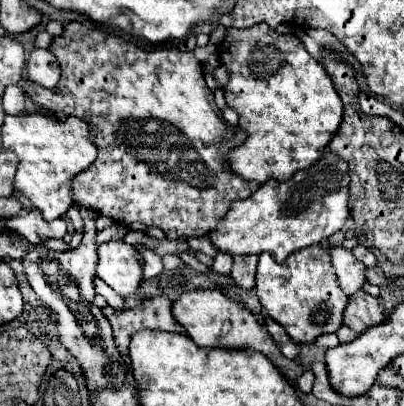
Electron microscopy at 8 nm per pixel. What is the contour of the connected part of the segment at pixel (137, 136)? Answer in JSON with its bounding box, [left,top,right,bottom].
[23,21,251,239]

